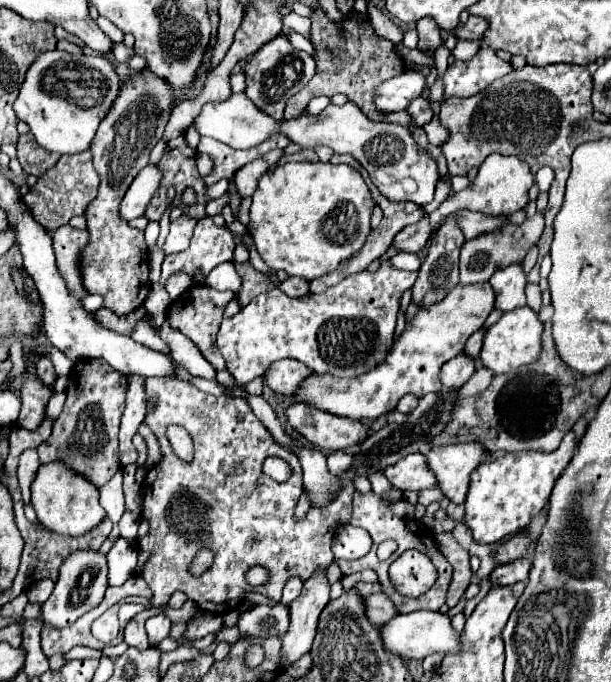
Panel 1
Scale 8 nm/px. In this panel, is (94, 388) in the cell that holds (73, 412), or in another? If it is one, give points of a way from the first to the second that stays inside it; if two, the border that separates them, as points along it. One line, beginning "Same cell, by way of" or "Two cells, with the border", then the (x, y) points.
Same cell, by way of (89, 399)

